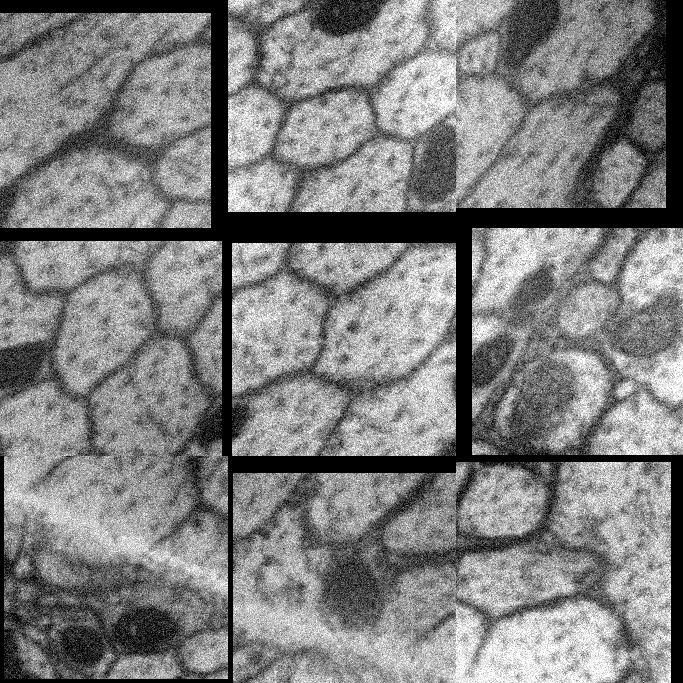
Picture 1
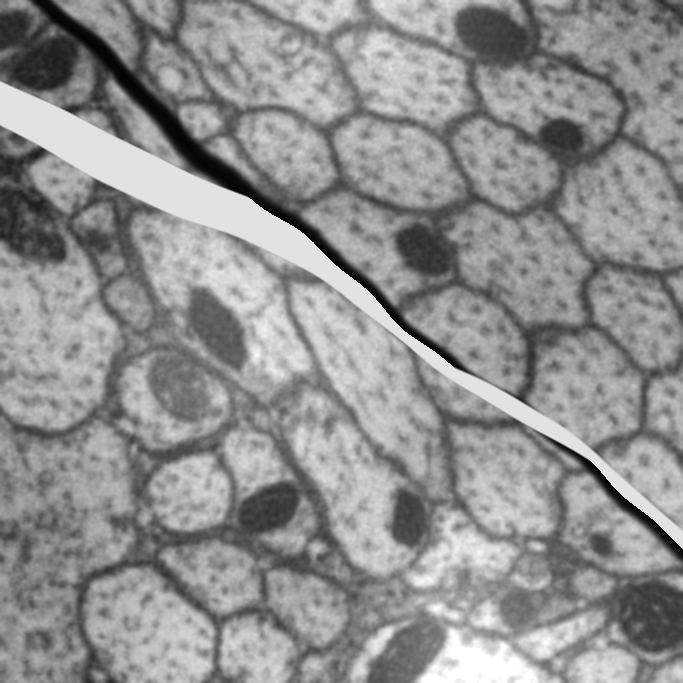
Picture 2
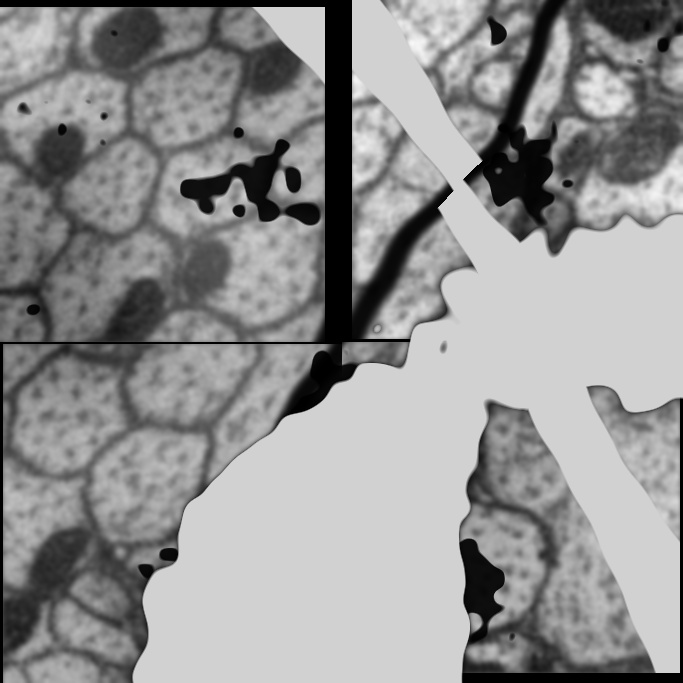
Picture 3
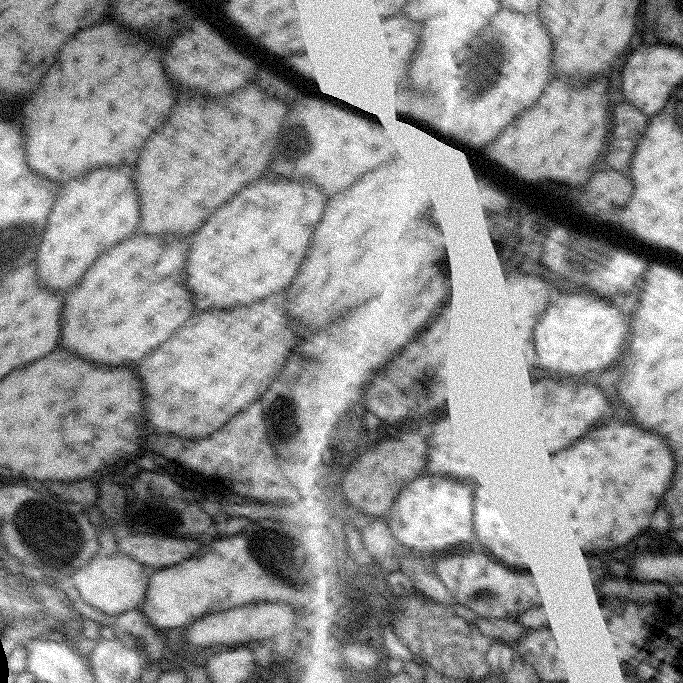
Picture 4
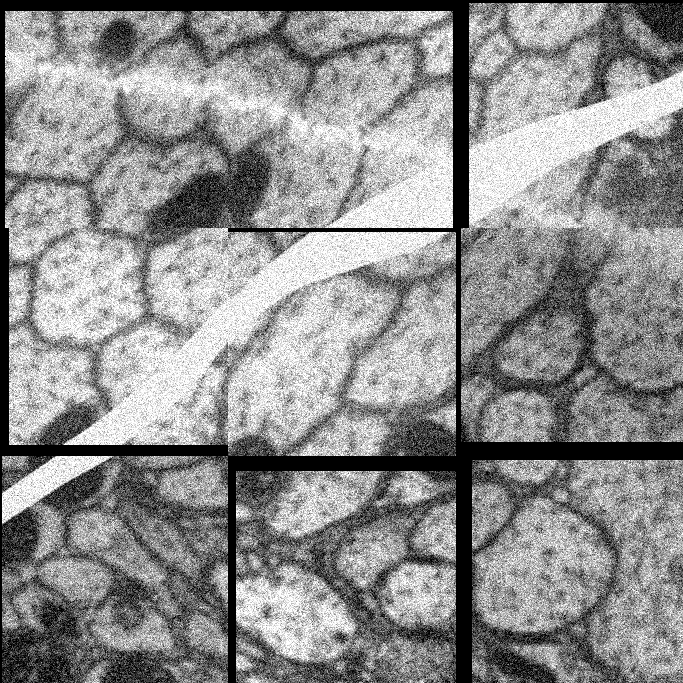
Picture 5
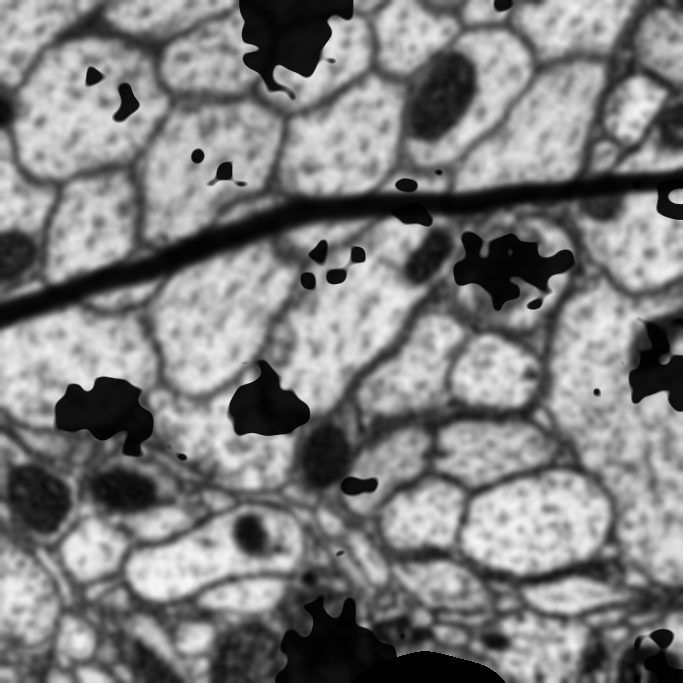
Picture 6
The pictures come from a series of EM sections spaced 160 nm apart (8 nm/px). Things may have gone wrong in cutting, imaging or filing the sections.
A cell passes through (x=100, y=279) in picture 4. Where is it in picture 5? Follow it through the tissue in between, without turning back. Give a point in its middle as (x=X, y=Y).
(x=84, y=289)

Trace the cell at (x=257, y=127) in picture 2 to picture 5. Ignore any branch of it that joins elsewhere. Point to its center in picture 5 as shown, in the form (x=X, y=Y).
(x=359, y=86)

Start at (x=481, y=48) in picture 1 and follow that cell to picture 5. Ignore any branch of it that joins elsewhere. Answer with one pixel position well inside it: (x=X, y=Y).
(x=496, y=50)

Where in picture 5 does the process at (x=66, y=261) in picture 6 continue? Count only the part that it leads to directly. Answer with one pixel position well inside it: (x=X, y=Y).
(x=44, y=219)

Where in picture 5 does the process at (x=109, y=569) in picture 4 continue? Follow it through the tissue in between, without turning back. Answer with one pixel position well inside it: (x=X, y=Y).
(x=84, y=583)

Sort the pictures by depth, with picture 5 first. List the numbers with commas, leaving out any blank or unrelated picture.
5, 3, 2, 4, 6, 1

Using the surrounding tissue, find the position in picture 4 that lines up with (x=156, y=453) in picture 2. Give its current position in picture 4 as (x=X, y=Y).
(x=611, y=300)

